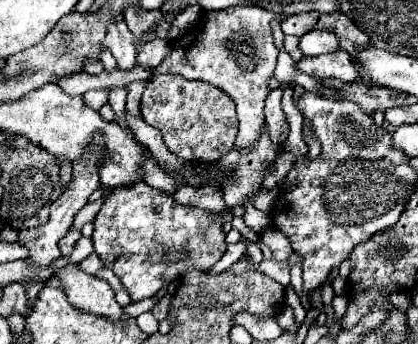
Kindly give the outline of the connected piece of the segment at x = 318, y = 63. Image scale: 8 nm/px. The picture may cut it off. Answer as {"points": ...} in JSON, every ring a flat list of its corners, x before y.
{"points":[[336,50,318,58,302,58,298,62,298,68,304,74,314,76,318,80,330,78,330,76,340,78,342,82,358,80,358,66,350,58,350,54,346,54,346,50]]}

